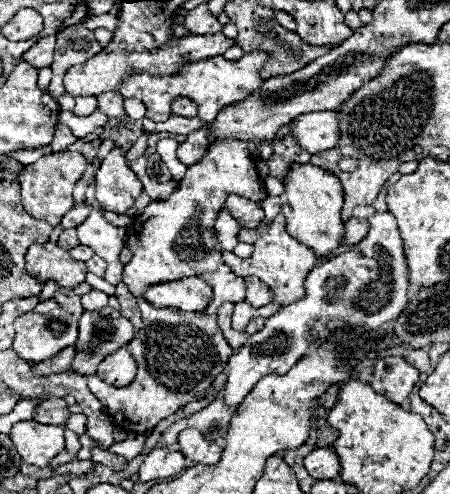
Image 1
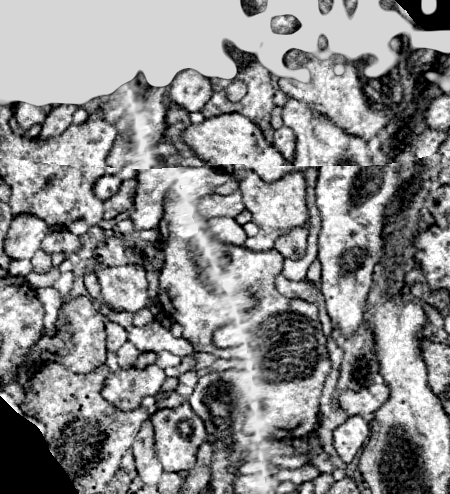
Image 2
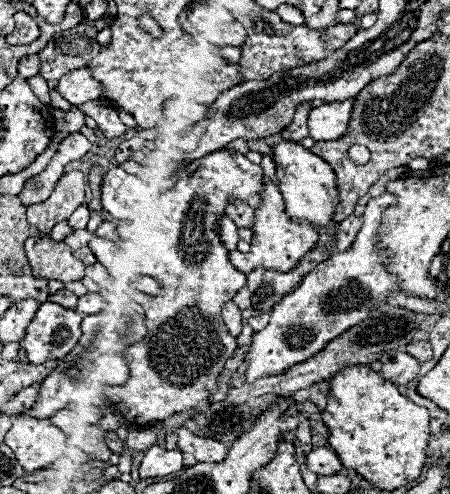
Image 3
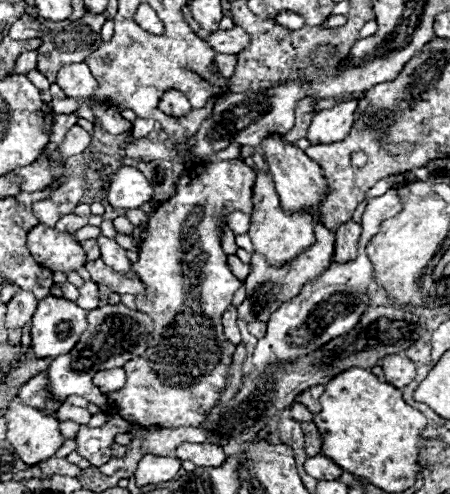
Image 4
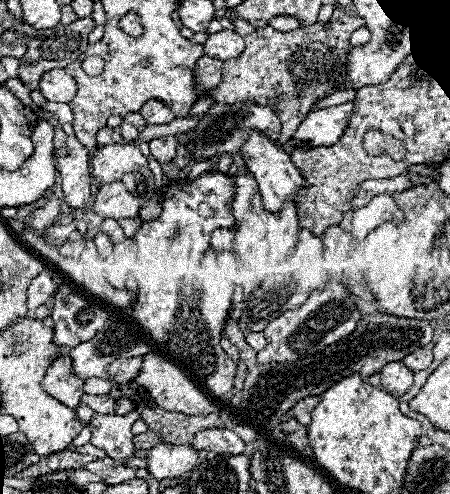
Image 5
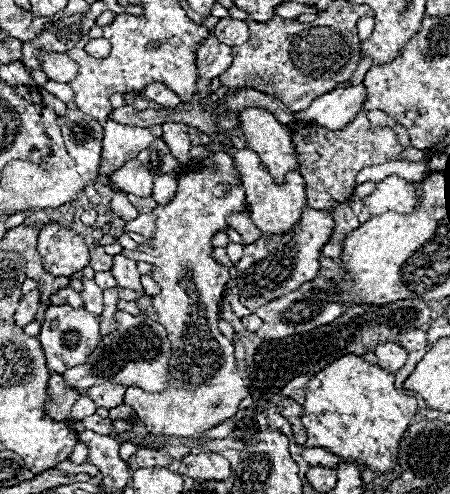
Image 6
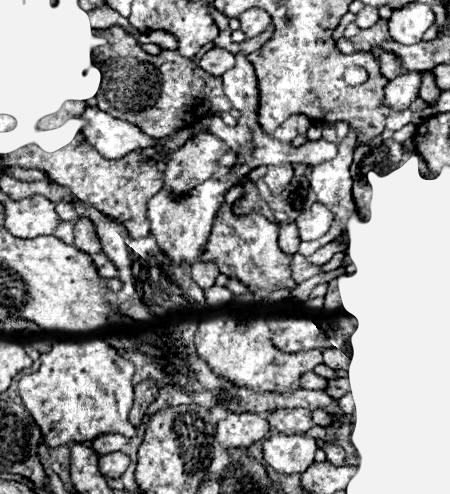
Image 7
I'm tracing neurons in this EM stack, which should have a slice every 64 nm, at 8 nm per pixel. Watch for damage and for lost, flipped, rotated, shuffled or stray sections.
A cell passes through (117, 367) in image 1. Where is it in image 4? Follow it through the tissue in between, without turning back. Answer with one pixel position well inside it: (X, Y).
(112, 380)

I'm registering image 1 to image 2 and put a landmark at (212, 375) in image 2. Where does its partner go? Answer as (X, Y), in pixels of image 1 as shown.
(117, 311)

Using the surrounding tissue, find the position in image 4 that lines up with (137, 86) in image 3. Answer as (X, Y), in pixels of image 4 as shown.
(139, 81)

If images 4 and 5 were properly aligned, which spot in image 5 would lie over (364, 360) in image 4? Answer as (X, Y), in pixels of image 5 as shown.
(363, 370)

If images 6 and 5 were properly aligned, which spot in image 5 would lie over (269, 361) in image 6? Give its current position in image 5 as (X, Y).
(272, 382)

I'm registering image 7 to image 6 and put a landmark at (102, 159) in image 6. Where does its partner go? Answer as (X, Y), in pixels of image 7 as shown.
(351, 198)

